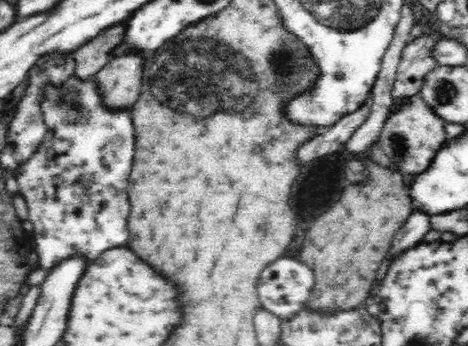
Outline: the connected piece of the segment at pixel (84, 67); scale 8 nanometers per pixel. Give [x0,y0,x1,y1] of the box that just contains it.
[71,21,126,81]

